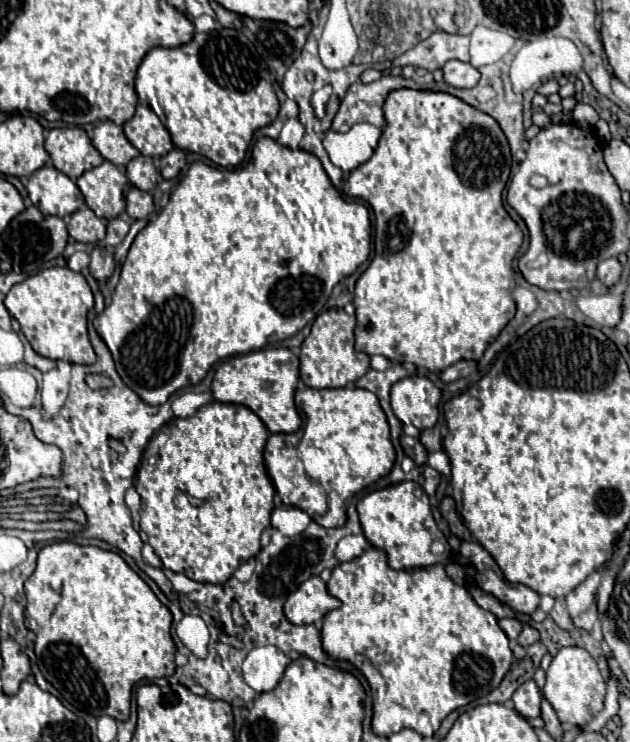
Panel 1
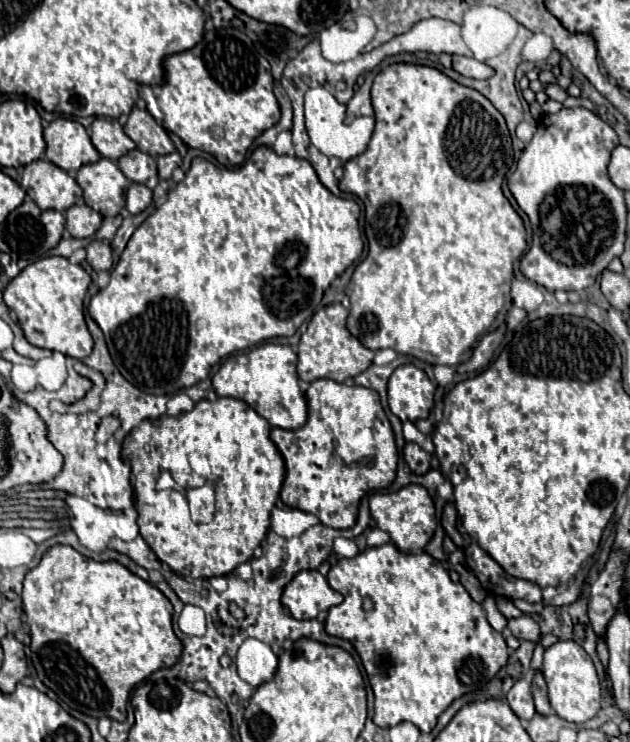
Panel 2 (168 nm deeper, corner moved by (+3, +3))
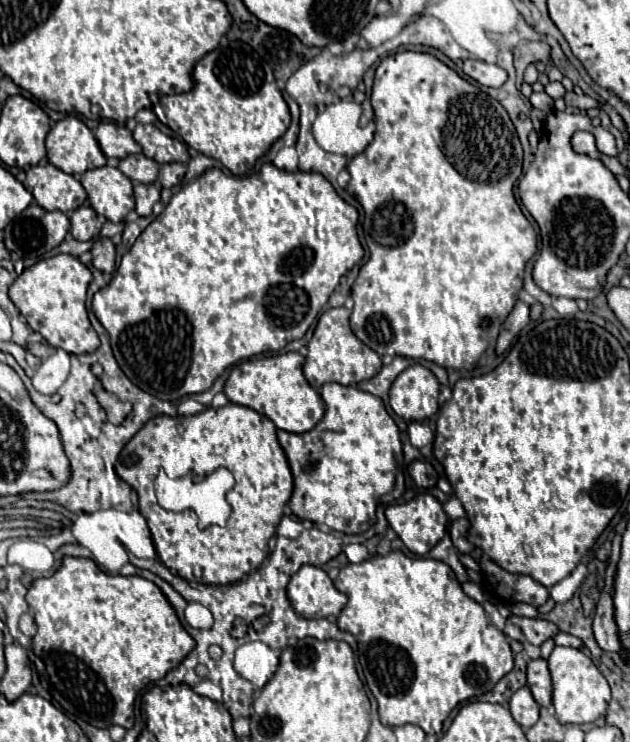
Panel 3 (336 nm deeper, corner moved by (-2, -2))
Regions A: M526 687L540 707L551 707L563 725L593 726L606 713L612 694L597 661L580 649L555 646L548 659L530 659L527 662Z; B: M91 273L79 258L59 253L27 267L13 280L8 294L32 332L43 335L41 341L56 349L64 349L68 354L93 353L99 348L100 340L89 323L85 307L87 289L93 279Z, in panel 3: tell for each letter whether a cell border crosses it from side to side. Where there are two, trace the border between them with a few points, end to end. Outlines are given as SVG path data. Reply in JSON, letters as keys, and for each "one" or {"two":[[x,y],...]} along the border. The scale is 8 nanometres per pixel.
{"A":{"two":[[547,659],[547,667],[552,685],[551,706]]},"B":"one"}

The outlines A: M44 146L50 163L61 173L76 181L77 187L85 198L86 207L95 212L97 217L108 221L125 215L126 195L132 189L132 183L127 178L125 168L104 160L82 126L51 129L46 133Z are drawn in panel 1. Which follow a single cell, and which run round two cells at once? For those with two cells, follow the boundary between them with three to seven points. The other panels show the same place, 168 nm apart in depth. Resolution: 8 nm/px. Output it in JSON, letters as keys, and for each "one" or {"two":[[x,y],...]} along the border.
{"A":{"two":[[104,160],[98,165],[85,170],[75,180]]}}

